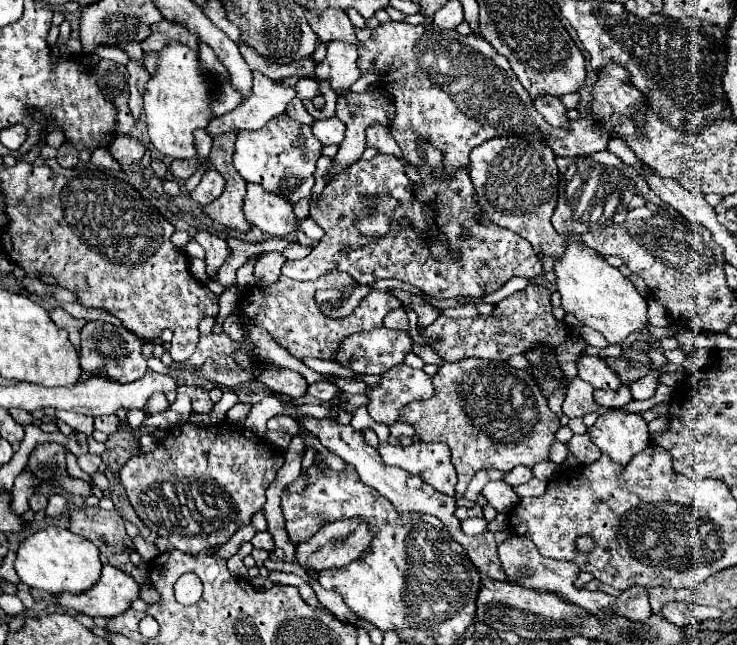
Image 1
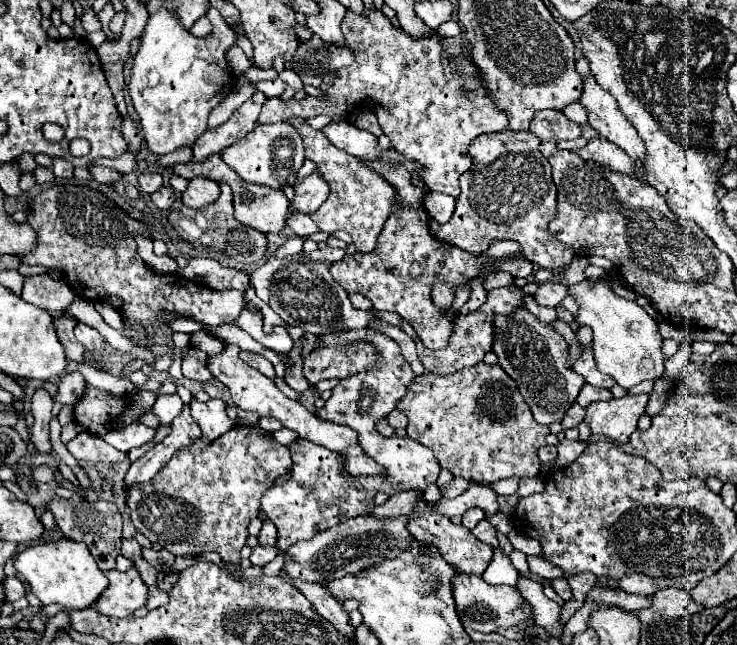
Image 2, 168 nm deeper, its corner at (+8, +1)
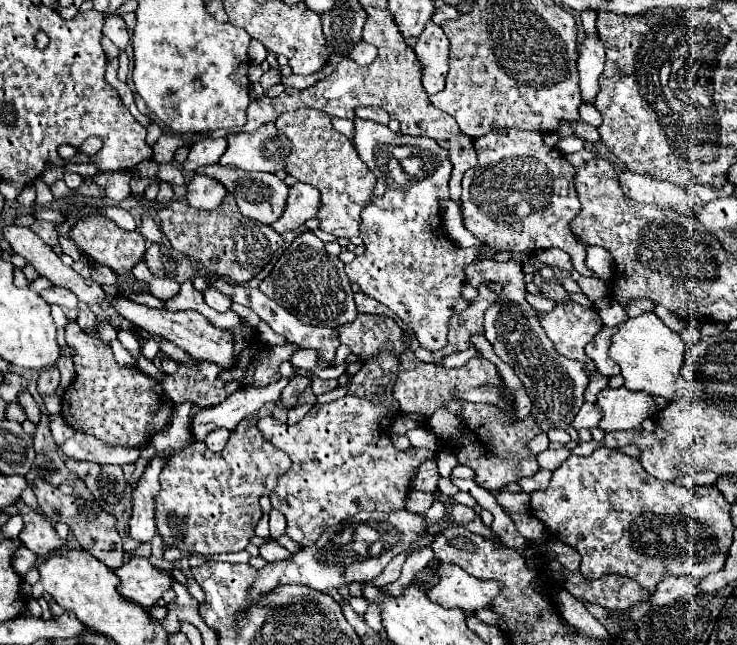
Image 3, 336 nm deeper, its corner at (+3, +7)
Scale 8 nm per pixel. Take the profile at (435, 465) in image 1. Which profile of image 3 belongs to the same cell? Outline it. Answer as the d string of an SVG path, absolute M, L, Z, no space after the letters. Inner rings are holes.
M381 354L381 358L365 362L361 372L353 376L345 398L315 406L297 424L281 424L273 416L257 422L263 438L287 452L293 462L277 480L269 498L273 508L287 518L287 534L301 546L313 546L323 530L361 510L403 510L409 494L409 476L425 458L435 456L435 452L419 448L399 452L389 440L389 422L399 414L393 398L397 370L399 358Z

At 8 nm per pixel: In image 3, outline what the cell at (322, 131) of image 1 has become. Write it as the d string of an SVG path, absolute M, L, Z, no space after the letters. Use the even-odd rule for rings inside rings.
M355 118L353 122L355 138L351 144L359 152L361 160L369 166L369 170L377 176L377 184L369 206L365 206L365 210L361 212L359 236L363 238L367 250L351 264L347 264L345 272L349 280L357 282L365 294L391 308L399 316L399 320L409 330L413 330L423 348L439 350L447 344L447 320L469 306L465 300L461 300L461 290L465 286L463 268L481 256L481 248L461 248L451 242L441 226L439 204L441 200L449 198L449 176L453 170L449 162L449 152L441 148L433 138L405 136L401 132L391 132L383 124L361 118ZM399 146L407 146L407 156L395 156Z

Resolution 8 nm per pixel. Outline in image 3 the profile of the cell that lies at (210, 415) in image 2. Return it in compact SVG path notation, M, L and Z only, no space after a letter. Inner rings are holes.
M213 430L207 438L205 438L205 444L207 444L207 448L209 450L213 450L213 452L221 452L223 448L225 448L225 444L227 444L227 438L229 438L229 432L227 430Z

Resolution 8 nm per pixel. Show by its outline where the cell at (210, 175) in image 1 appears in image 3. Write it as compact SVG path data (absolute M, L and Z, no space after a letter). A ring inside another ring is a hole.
M195 174L191 184L187 186L187 200L193 208L199 210L215 210L225 198L225 194L227 190L221 182L201 174Z

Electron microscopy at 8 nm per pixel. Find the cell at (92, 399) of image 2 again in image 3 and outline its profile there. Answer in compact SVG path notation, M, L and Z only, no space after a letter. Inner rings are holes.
M75 320L67 322L65 326L65 338L71 352L71 360L75 364L75 378L69 384L69 388L63 392L61 396L61 416L65 418L67 426L71 426L77 432L89 432L95 438L99 438L101 442L109 444L109 446L125 446L125 448L143 448L151 436L159 430L163 430L165 426L171 424L171 416L173 416L173 402L169 400L169 396L163 392L161 382L145 376L139 368L127 368L127 366L119 366L113 358L111 346L89 336L87 332L83 332Z

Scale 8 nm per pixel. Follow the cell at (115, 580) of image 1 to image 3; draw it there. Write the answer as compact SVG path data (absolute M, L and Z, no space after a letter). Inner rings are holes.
M131 558L129 564L117 568L115 574L121 580L117 590L125 594L125 598L141 602L145 608L157 604L163 592L169 590L175 582L171 572L159 572L149 564L147 558Z

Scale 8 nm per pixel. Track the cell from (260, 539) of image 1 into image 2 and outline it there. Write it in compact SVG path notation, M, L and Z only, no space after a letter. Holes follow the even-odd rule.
M270 520L262 526L262 530L258 534L258 544L260 546L276 546L276 526Z

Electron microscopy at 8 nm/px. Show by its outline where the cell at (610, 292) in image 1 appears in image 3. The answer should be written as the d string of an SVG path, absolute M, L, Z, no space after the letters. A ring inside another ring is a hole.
M645 312L617 326L617 332L611 338L609 356L621 366L621 374L629 390L663 396L667 402L673 402L689 394L689 382L681 374L685 350L687 348L681 334L669 330L653 312Z

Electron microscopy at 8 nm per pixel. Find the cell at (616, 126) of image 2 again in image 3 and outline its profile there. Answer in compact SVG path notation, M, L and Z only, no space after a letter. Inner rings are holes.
M585 34L579 46L579 60L577 60L577 68L579 68L579 76L581 76L581 94L583 100L593 104L593 98L597 96L599 84L597 78L603 70L605 64L605 46L599 40L599 36L589 36Z

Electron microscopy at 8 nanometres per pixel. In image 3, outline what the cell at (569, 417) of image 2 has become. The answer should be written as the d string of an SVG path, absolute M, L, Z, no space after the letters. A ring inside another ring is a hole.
M585 402L585 406L581 406L581 410L579 410L579 414L575 416L575 420L573 420L573 428L575 430L581 430L581 428L587 428L587 430L591 430L591 428L595 428L597 424L599 424L599 420L601 420L601 410L595 406L595 404L587 404Z

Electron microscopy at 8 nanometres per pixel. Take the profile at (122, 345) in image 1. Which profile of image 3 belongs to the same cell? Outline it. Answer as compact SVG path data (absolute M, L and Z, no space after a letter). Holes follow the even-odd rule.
M81 308L81 310L79 310L79 316L77 316L77 324L81 326L81 330L85 330L85 332L93 332L95 326L97 326L95 314L93 314L89 308Z

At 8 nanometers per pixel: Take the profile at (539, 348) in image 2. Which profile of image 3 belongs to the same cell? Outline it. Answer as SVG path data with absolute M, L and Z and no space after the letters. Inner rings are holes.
M479 258L477 262L469 264L465 268L467 282L499 282L503 286L501 296L495 300L495 304L485 312L485 336L493 344L495 354L507 362L519 380L523 382L527 396L533 402L533 418L537 426L541 426L543 432L549 432L553 428L569 428L573 418L577 416L579 408L583 406L585 398L583 392L587 388L587 374L581 370L581 362L569 362L569 358L561 358L555 350L549 338L545 338L545 332L541 330L541 324L537 324L537 312L533 306L525 300L525 274L521 268L521 262L509 260L509 262L495 262L491 258Z

